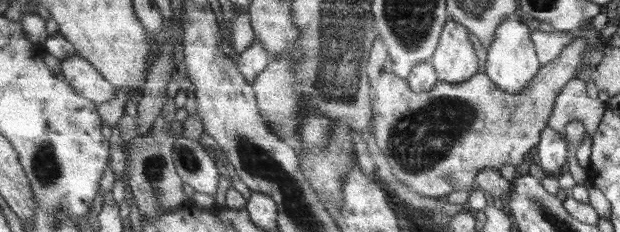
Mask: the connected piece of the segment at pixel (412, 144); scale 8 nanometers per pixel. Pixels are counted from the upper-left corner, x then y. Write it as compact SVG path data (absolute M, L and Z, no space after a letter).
M582 37L574 38L574 41L572 41L570 45L564 47L556 58L551 59L551 61L544 65L540 64L536 75L528 82L528 85L525 85L520 93L514 94L500 91L488 77L486 77L484 72L476 72L470 79L460 83L448 83L446 81L436 80L436 83L432 86L430 91L416 93L408 85L407 79L396 75L393 71L382 71L376 80L371 81L374 95L377 98L374 102L372 123L374 123L376 143L383 151L386 160L391 166L393 175L402 181L402 183L411 187L417 194L437 199L441 195L448 195L450 192L455 194L455 192L460 190L474 188L474 177L476 177L476 174L482 168L492 168L498 171L499 166L504 165L505 163L513 166L520 164L522 159L524 159L526 152L537 145L540 132L544 129L544 126L546 126L556 95L558 95L558 92L562 89L562 86L566 81L575 77L576 69L582 62L583 54L587 52L587 47L588 44Z

